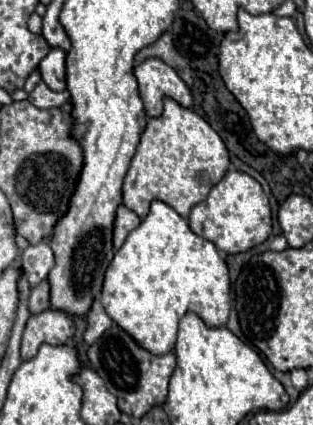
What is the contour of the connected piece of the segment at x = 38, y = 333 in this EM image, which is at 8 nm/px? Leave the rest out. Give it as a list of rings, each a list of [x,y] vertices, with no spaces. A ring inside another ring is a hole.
[[[47,308],[41,314],[33,314],[27,320],[23,342],[21,342],[21,358],[29,360],[37,354],[41,344],[65,344],[75,334],[73,318],[63,310]]]

